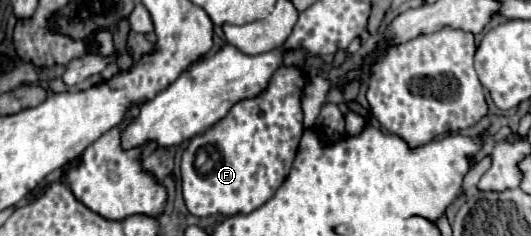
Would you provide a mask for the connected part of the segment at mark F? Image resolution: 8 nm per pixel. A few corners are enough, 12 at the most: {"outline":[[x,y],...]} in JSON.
{"outline":[[281,66],[183,150],[193,216],[261,208],[303,134],[305,76]]}

